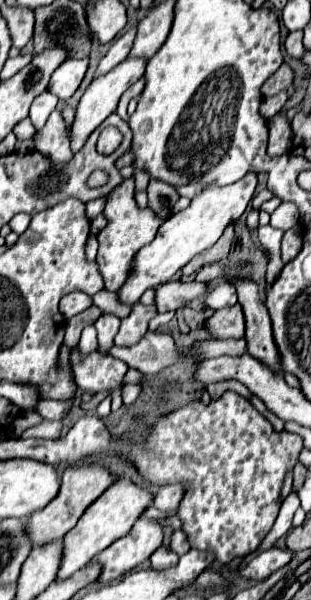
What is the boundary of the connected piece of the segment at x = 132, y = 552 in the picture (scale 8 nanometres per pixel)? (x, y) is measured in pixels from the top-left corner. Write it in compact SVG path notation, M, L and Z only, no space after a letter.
M141 517L133 529L101 551L93 561L103 565L99 581L113 581L147 561L163 543L163 527L155 519Z

